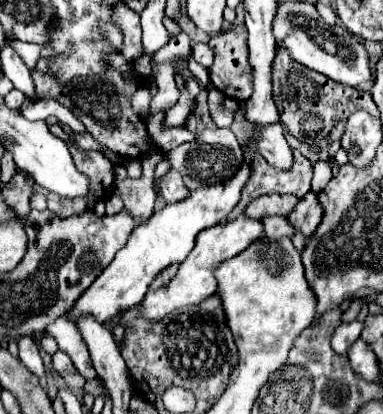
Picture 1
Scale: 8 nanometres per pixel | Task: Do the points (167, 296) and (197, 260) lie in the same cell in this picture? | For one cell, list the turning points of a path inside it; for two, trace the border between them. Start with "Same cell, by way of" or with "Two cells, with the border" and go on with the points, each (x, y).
Same cell, by way of (187, 279)

